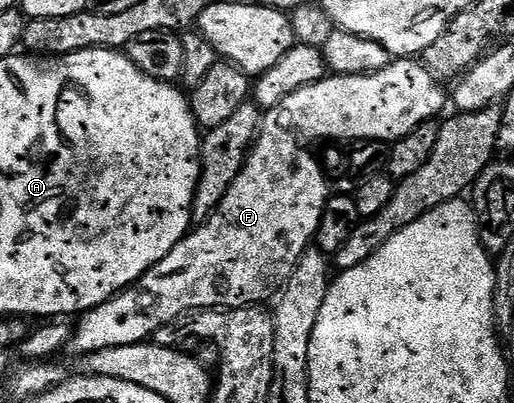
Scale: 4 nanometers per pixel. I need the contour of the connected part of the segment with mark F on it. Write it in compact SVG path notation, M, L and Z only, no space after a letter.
M397 57L383 69L379 69L370 75L335 75L330 74L324 79L320 79L315 85L307 85L303 89L299 89L295 93L291 93L287 97L283 97L283 101L279 101L279 105L268 108L264 112L261 120L261 130L249 152L245 156L245 163L241 167L239 177L235 177L235 181L231 185L231 189L227 189L227 197L223 197L223 201L218 205L217 212L204 220L198 229L190 230L185 238L175 245L175 249L171 249L171 253L167 253L167 257L163 257L163 261L159 261L147 273L143 273L143 277L139 277L139 281L134 283L132 287L127 287L120 291L118 295L113 295L107 301L103 301L103 305L99 305L95 309L85 312L76 320L73 327L73 336L69 339L67 348L68 354L73 354L74 357L82 355L90 355L91 353L99 353L103 349L119 349L123 345L135 345L136 343L144 343L152 340L153 334L163 325L175 323L182 315L187 315L191 311L204 311L206 309L228 309L231 307L248 307L250 305L261 305L266 301L268 295L276 296L278 292L285 286L285 282L291 277L291 273L297 268L297 262L303 257L303 253L310 250L311 244L317 238L317 230L319 229L319 221L323 217L323 209L325 208L326 199L330 198L331 190L325 184L325 175L321 172L321 167L317 164L317 159L309 150L316 145L320 139L345 139L344 141L352 141L354 139L379 139L382 141L396 141L402 139L407 133L411 133L411 129L415 129L421 123L427 123L436 120L437 114L444 109L445 103L447 107L447 91L444 91L442 80L436 75L432 75L429 68L424 62L418 61L413 57Z

